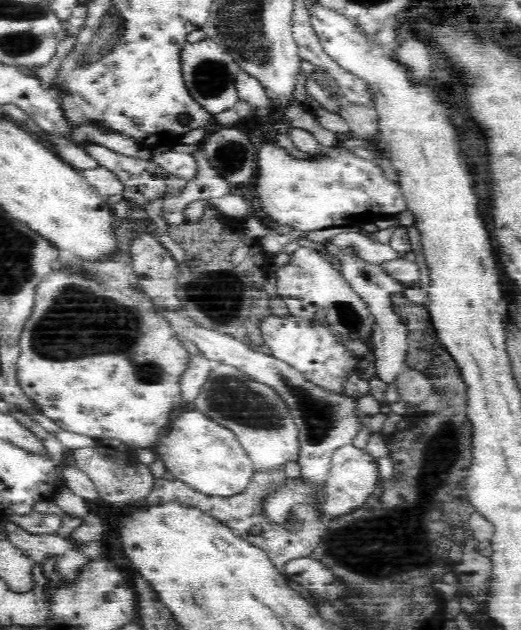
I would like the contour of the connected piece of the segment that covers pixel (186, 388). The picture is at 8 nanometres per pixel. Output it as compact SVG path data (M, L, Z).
M188 353L188 361L186 361L184 371L178 377L178 383L181 387L181 397L186 401L194 399L198 395L202 383L206 381L206 377L210 373L210 367L214 364L208 358L200 355L192 355Z

